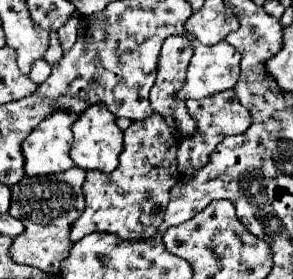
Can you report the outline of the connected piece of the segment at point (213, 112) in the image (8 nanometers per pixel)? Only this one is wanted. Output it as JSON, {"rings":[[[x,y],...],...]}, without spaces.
{"rings":[[[234,89],[224,91],[224,93],[216,93],[212,97],[204,97],[198,101],[186,101],[188,113],[198,121],[198,133],[194,137],[182,139],[180,147],[178,147],[178,169],[182,175],[192,175],[196,169],[204,167],[208,163],[210,153],[214,151],[214,147],[228,135],[240,135],[244,133],[250,125],[252,125],[252,117],[248,113],[248,109],[244,109],[234,93]]]}

